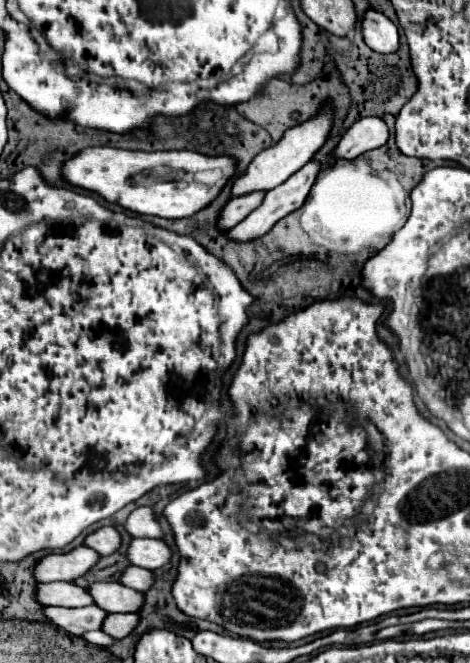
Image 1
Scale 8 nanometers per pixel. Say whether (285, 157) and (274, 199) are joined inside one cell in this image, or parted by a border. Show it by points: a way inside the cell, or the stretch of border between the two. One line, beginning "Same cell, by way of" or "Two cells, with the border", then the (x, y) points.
Two cells, with the border (265, 192), (273, 190), (279, 184), (283, 184), (287, 178), (290, 178), (301, 168), (304, 168), (313, 159)

